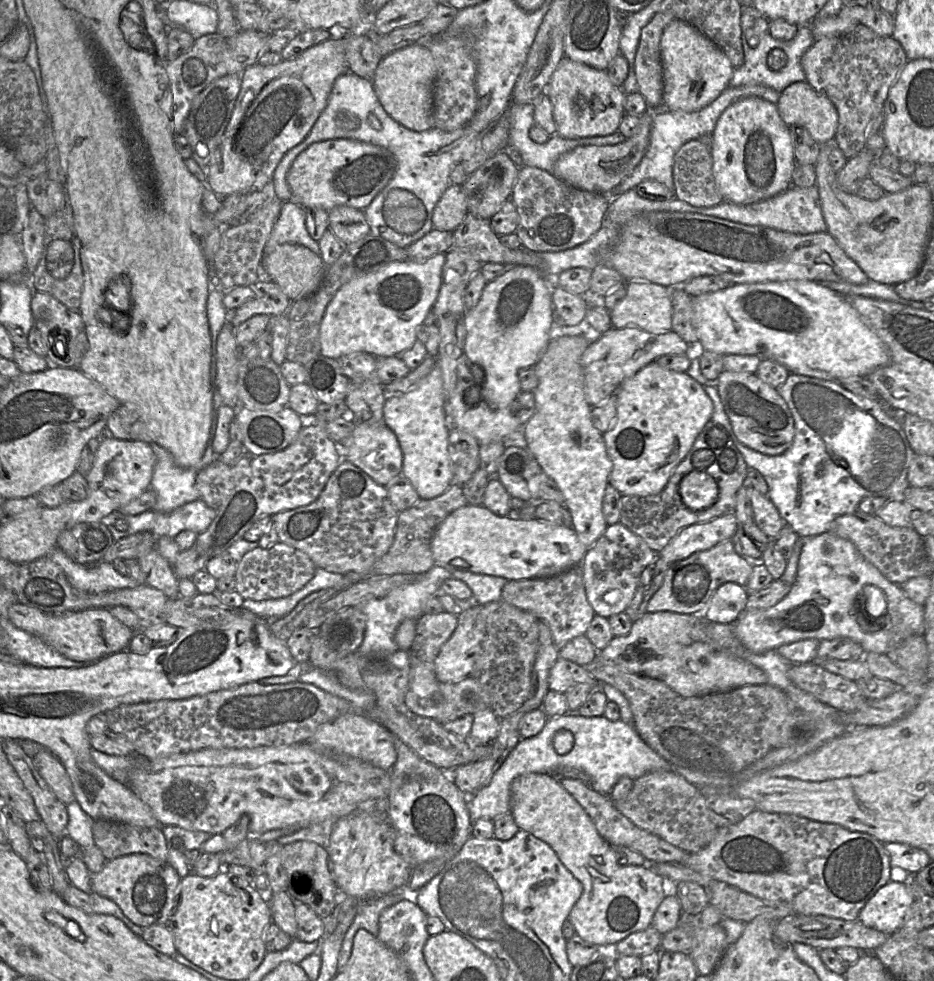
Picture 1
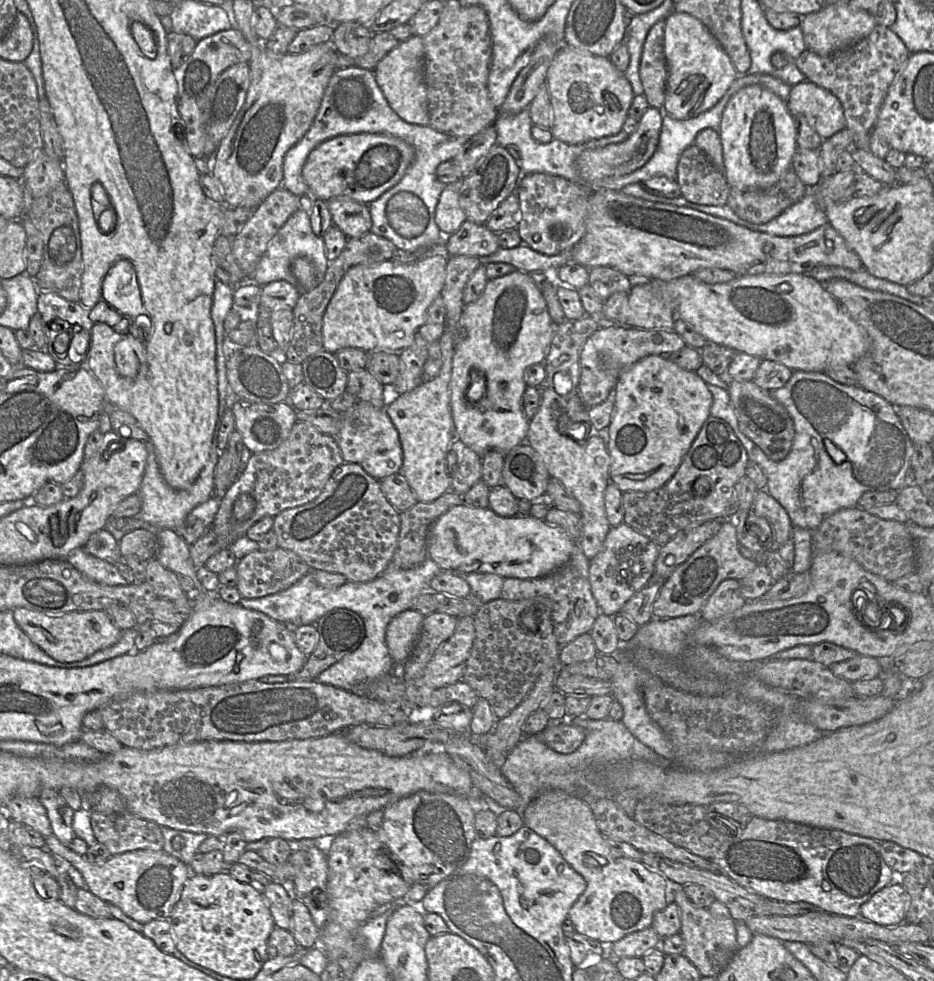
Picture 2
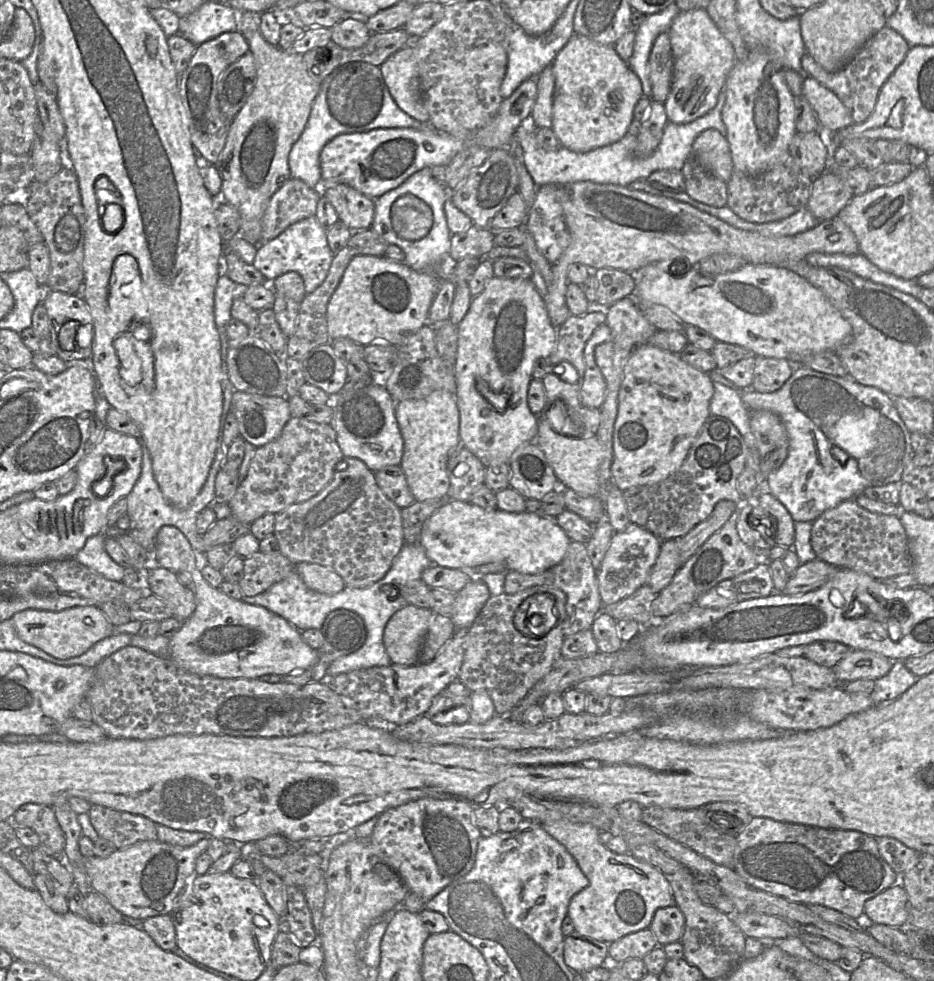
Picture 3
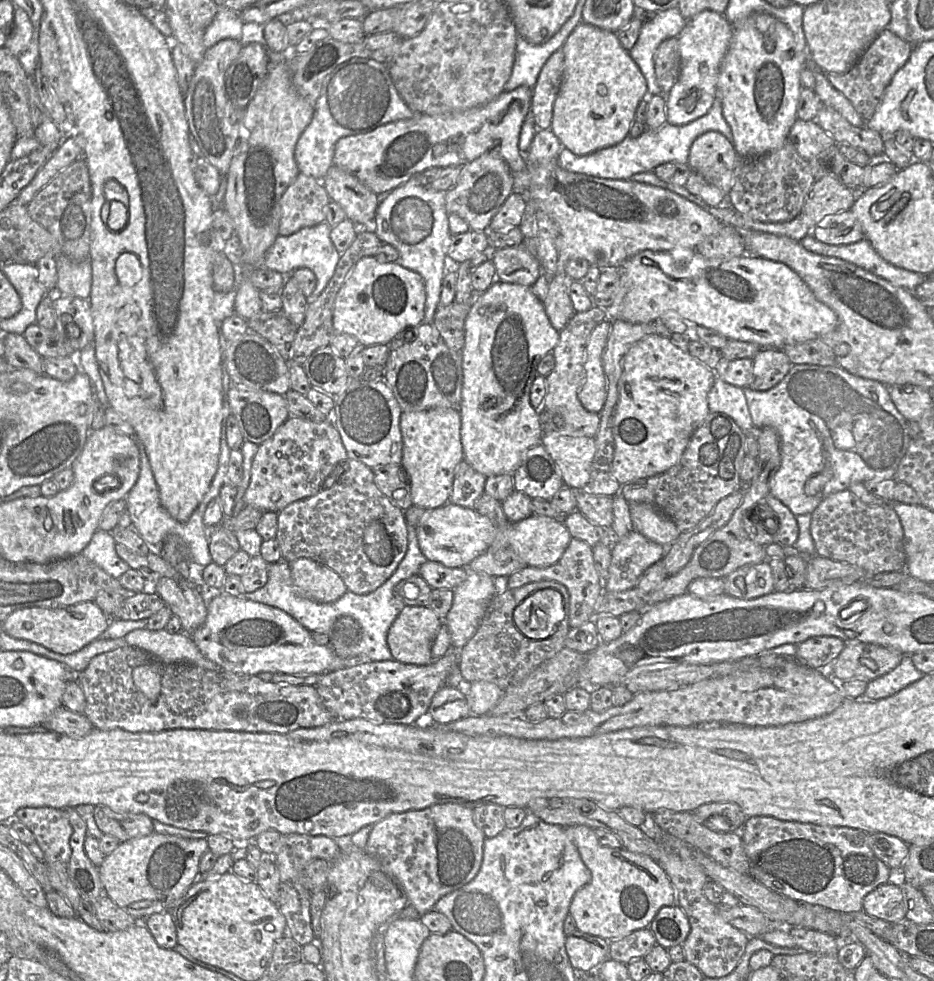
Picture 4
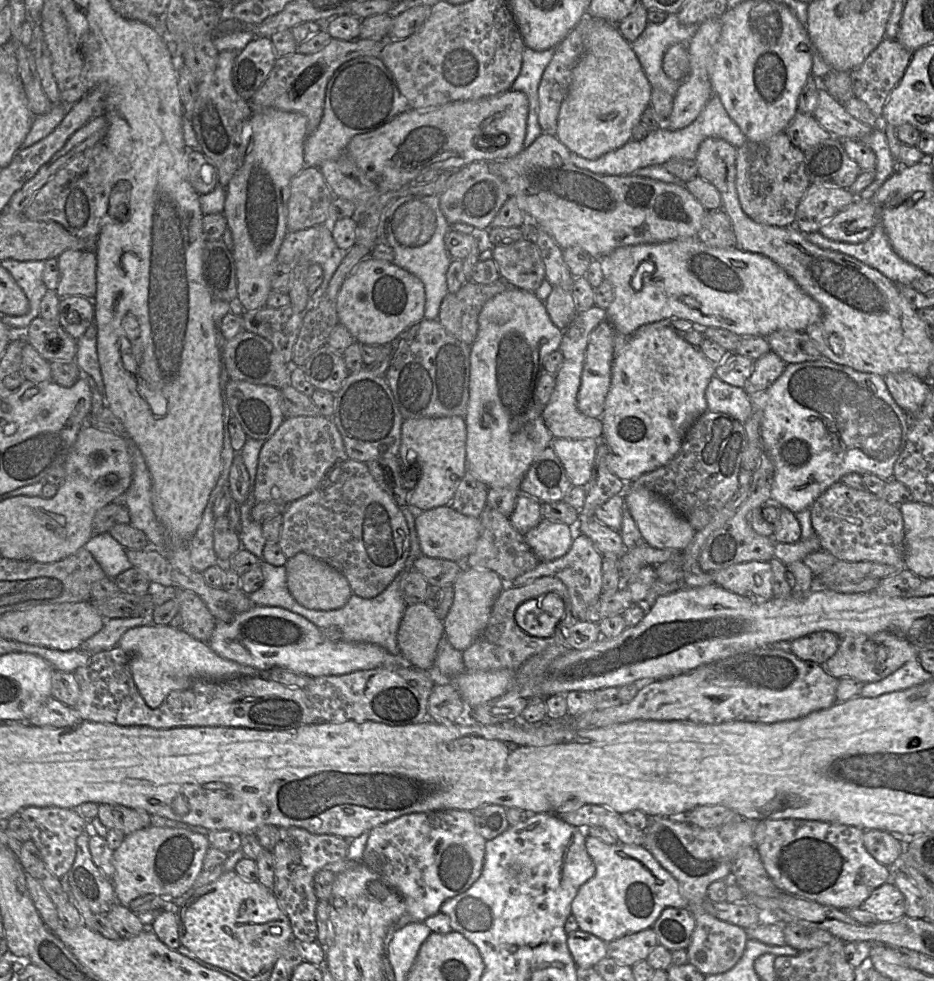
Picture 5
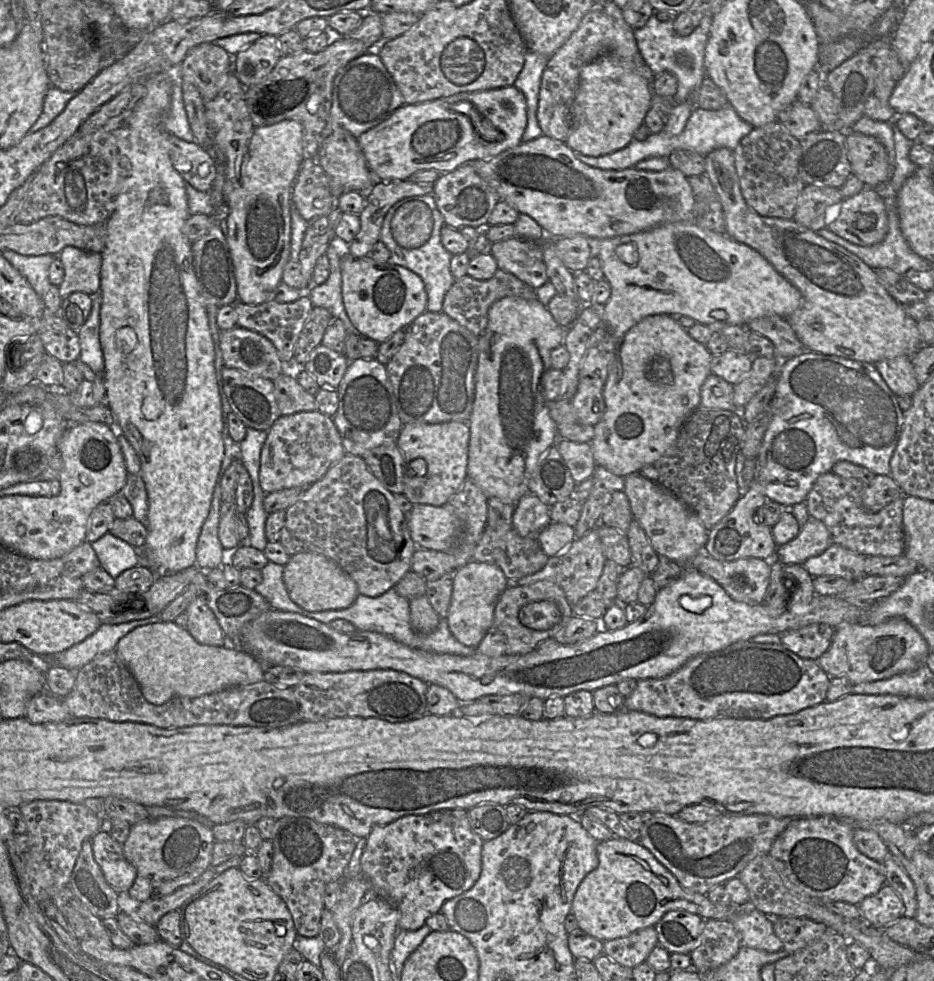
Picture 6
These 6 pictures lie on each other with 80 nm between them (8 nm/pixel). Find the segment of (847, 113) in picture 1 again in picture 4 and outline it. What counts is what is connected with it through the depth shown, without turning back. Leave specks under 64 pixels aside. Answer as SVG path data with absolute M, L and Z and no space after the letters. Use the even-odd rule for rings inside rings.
M886 28L874 39L848 72L841 74L826 73L826 77L831 85L851 102L862 119L867 121L875 113L884 91L895 73L908 61L912 49L913 45L910 42L901 39Z

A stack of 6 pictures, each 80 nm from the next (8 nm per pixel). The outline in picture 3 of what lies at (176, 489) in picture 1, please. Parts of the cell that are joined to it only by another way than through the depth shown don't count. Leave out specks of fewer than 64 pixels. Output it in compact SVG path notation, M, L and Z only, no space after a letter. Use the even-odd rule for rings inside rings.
M142 439L138 440L139 442L141 442L142 446L142 469L136 484L134 485L132 491L126 497L126 514L130 518L131 529L138 529L139 531L144 533L144 535L155 540L157 533L161 527L174 526L184 534L184 536L188 539L196 556L200 558L201 563L204 563L203 560L207 551L205 551L204 549L202 535L198 534L197 532L196 519L200 512L202 512L206 507L210 506L215 501L215 479L217 473L222 469L222 466L225 462L226 448L224 447L223 456L221 455L220 451L215 452L214 460L209 470L208 478L202 490L192 501L192 503L184 509L177 509L170 505L162 495L162 492L152 473L150 453Z

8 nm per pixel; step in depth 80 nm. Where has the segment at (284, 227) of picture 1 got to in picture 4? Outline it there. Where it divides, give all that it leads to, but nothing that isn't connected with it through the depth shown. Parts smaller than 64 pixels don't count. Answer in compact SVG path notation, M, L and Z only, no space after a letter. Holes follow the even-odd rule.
M321 222L311 227L304 227L290 235L279 235L267 251L262 265L287 276L298 268L306 267L312 270L316 276L316 286L307 299L308 303L314 301L333 276L341 255L331 241L330 230L331 227L326 222Z

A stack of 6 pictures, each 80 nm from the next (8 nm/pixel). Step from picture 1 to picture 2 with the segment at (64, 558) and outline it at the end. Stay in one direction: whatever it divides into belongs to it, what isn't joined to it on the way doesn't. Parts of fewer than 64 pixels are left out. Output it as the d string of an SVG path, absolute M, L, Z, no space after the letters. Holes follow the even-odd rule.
M83 547L71 551L65 558L88 579L108 586L124 586L130 583L122 577L117 566L87 553Z

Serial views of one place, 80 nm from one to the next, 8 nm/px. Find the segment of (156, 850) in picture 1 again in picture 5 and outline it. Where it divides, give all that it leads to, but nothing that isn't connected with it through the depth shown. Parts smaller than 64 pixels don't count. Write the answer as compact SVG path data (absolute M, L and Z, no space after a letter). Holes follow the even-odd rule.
M100 804L97 819L107 829L121 830L126 836L151 825L150 814L122 805Z

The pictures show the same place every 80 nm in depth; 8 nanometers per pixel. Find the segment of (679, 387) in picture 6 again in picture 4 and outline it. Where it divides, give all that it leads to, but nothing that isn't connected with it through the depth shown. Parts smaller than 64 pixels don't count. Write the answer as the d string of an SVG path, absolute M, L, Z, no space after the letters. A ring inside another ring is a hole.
M651 334L635 343L628 350L622 361L622 375L619 380L619 399L616 406L613 425L615 451L611 472L616 481L618 481L621 485L625 485L640 479L649 478L667 471L680 460L693 433L710 413L708 406L708 394L713 387L716 377L717 376L713 370L694 358L685 347L675 345L671 341L670 337Z

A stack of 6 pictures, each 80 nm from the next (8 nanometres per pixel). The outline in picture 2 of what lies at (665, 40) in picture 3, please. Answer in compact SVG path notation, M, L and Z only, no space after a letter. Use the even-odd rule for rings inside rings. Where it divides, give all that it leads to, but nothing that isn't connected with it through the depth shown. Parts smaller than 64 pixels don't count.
M664 20L654 24L645 39L639 65L643 95L651 107L661 109L665 99L667 63L664 52Z

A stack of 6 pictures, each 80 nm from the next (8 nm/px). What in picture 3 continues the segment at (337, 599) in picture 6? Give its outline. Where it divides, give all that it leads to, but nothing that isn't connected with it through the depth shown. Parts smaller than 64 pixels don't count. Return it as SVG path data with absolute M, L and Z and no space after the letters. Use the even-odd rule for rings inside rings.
M299 562L295 570L308 588L323 594L334 595L346 586L343 578L333 569L316 563Z

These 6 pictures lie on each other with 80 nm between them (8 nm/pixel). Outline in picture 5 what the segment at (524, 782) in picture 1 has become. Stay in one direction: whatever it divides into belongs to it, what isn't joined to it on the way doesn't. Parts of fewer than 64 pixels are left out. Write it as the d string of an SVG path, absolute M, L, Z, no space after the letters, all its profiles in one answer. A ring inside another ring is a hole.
M587 835L585 846L595 865L594 875L582 884L571 903L578 928L604 942L652 927L666 907L687 908L676 879L644 846L607 844Z

